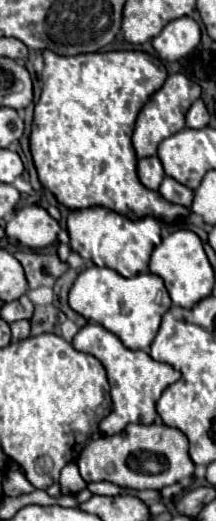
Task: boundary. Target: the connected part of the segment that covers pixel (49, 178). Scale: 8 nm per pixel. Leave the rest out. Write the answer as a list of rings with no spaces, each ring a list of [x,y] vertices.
[[[50,50],[42,52],[44,56],[44,70],[42,70],[42,96],[36,102],[36,110],[34,110],[34,122],[32,122],[32,134],[30,134],[30,152],[34,158],[34,166],[38,170],[38,178],[42,182],[42,186],[46,186],[50,192],[54,192],[54,196],[70,210],[78,210],[78,208],[88,208],[88,206],[104,206],[110,210],[116,210],[118,214],[128,214],[132,218],[142,218],[144,214],[152,214],[154,218],[172,222],[176,218],[188,216],[188,208],[184,206],[172,206],[170,202],[164,202],[164,198],[160,198],[158,192],[152,190],[144,190],[144,186],[140,186],[140,180],[136,178],[136,154],[132,150],[132,130],[134,130],[134,120],[136,114],[140,112],[140,108],[144,106],[144,102],[148,102],[148,98],[164,84],[166,80],[166,68],[158,58],[152,58],[146,52],[140,50],[124,50],[124,52],[96,52],[96,54],[78,54],[78,56],[60,56],[54,54]]]

